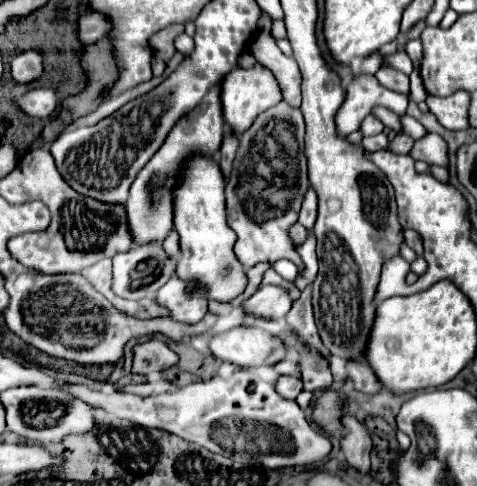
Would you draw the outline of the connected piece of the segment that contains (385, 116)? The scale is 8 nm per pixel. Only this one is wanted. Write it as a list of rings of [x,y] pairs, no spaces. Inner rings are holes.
[[[375,108],[375,110],[373,110],[373,116],[377,116],[387,128],[391,128],[391,130],[395,130],[395,132],[401,132],[401,120],[399,120],[399,116],[393,114],[391,110],[387,110],[387,108]]]

